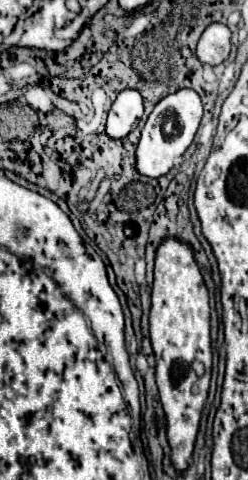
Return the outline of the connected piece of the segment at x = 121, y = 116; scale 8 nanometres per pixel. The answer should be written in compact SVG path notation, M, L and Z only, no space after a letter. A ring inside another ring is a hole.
M123 89L107 117L107 135L113 139L121 139L129 135L143 115L143 97L135 89Z

